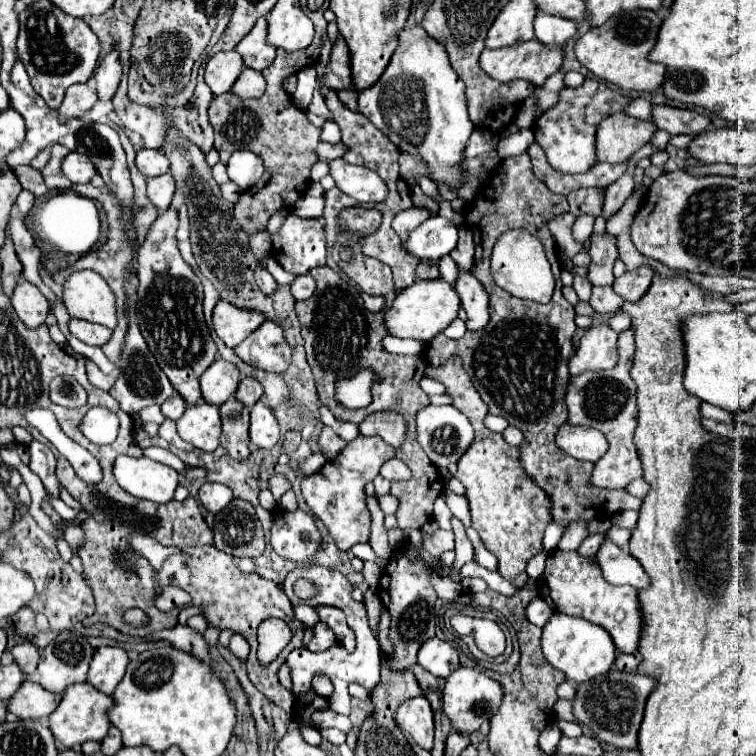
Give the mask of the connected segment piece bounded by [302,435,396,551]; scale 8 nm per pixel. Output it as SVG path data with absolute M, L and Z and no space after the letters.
M356 437L350 441L328 465L316 475L308 475L302 481L302 495L316 517L324 521L340 551L348 551L348 545L370 543L370 511L366 507L364 485L374 481L380 467L396 457L396 449L380 437Z

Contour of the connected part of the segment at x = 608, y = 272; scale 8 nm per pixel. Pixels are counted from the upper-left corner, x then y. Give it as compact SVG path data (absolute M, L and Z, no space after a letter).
M592 233L590 237L590 257L592 257L592 265L588 267L588 279L592 285L612 285L614 283L614 275L612 275L612 267L614 261L618 259L618 239L612 233Z

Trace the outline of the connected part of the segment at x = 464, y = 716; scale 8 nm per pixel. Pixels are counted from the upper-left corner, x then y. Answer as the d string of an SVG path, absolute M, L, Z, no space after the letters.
M458 667L446 679L446 687L442 693L442 707L444 707L444 713L450 717L452 727L462 735L470 735L472 731L480 729L484 721L492 719L498 713L502 699L504 699L504 687L498 681L494 681L492 677L488 677L478 669Z

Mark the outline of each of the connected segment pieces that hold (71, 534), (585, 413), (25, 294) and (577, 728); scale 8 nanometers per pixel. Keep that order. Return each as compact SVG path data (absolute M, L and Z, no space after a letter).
M68 526L64 531L64 539L72 547L72 551L76 551L80 541L82 541L82 528L80 526Z
M632 327L620 333L618 351L620 351L620 361L614 369L584 371L580 375L574 375L570 377L568 391L566 391L566 407L568 407L566 423L594 427L602 431L608 439L608 453L596 463L596 471L592 473L592 485L604 487L604 489L626 487L630 481L642 477L642 461L634 445L638 407L636 407L636 385L630 377L632 359L634 359L634 329Z
M22 279L18 283L18 287L14 289L12 305L14 305L18 317L32 329L42 325L50 311L48 299L40 293L40 289L34 283L30 283L26 279Z
M558 720L558 726L565 736L579 737L582 735L582 728L577 722Z

